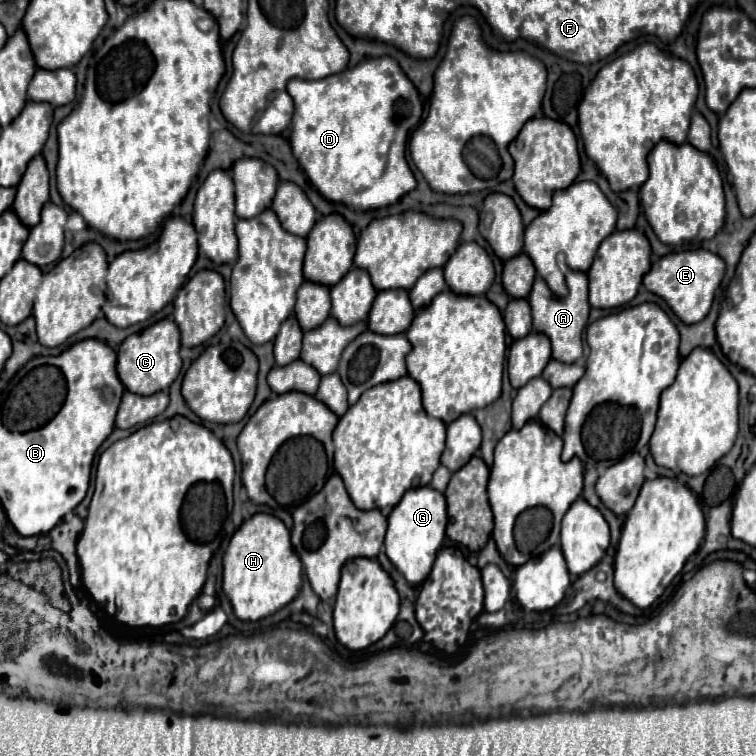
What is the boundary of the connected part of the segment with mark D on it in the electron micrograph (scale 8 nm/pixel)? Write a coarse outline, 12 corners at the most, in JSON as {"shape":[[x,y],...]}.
{"shape":[[394,58],[294,78],[292,154],[326,200],[416,188]]}

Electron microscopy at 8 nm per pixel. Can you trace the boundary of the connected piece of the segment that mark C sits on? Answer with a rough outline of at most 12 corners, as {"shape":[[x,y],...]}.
{"shape":[[164,318],[118,348],[124,388],[168,390],[182,368],[180,332]]}

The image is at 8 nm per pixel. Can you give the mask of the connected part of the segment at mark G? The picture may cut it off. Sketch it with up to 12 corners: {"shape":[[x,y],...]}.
{"shape":[[408,490],[390,512],[384,552],[420,586],[442,548],[446,498]]}

